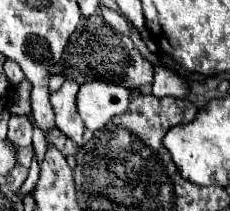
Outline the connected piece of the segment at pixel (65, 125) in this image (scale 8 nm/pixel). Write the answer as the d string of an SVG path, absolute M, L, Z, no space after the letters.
M66 81L56 93L52 93L50 103L52 103L52 111L54 111L56 129L60 129L76 145L82 145L84 123L82 123L82 119L78 119L78 113L74 107L74 95L76 95L78 87L80 85L74 81Z

